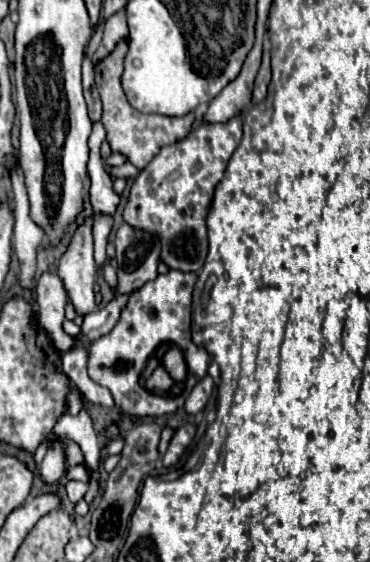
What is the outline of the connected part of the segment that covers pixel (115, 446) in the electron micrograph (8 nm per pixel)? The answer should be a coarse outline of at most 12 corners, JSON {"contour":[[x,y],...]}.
{"contour":[[110,441],[100,450],[101,462],[120,454],[124,441]]}

